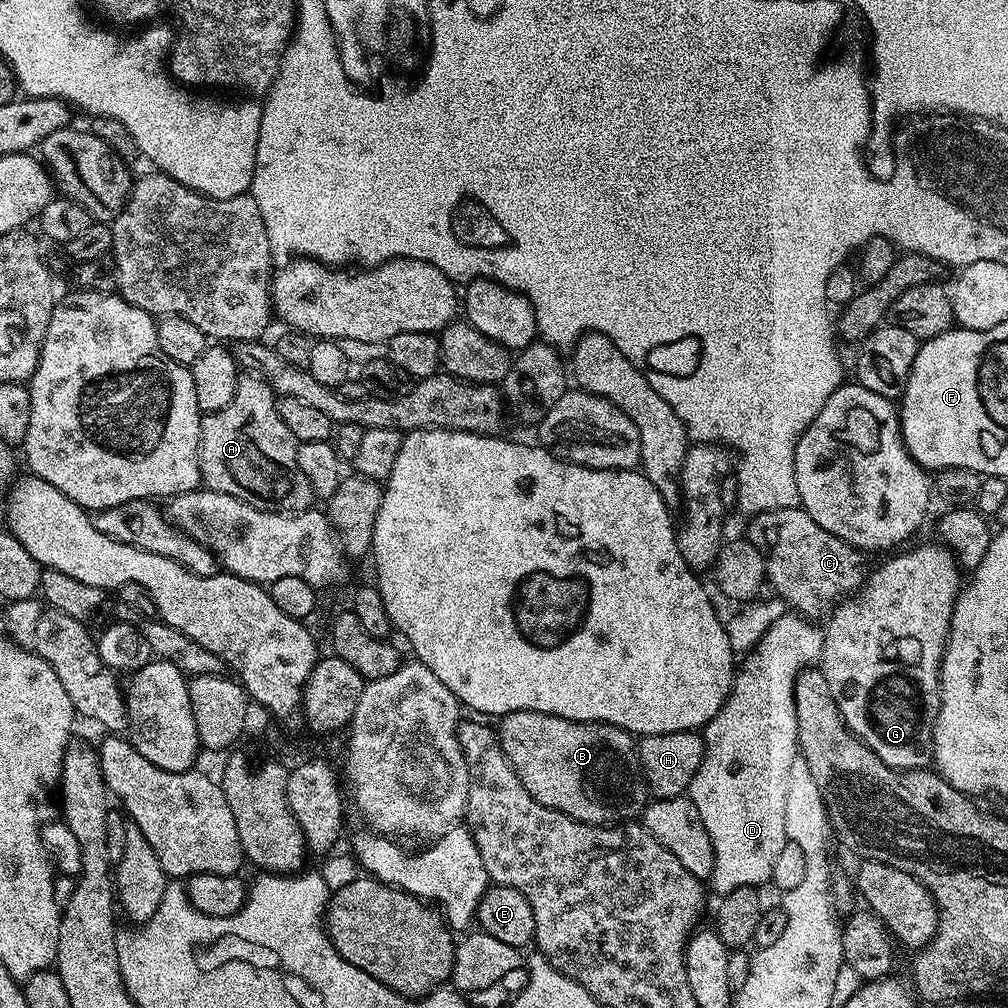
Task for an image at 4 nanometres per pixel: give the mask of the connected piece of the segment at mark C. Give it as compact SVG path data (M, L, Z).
M803 508L766 510L751 517L747 524L746 539L762 554L767 583L776 587L775 595L784 600L793 613L805 618L823 617L837 602L859 593L860 586L866 579L865 553L846 543L833 529L831 532L828 529L831 527L814 522L814 518L810 518L810 514L806 514Z

